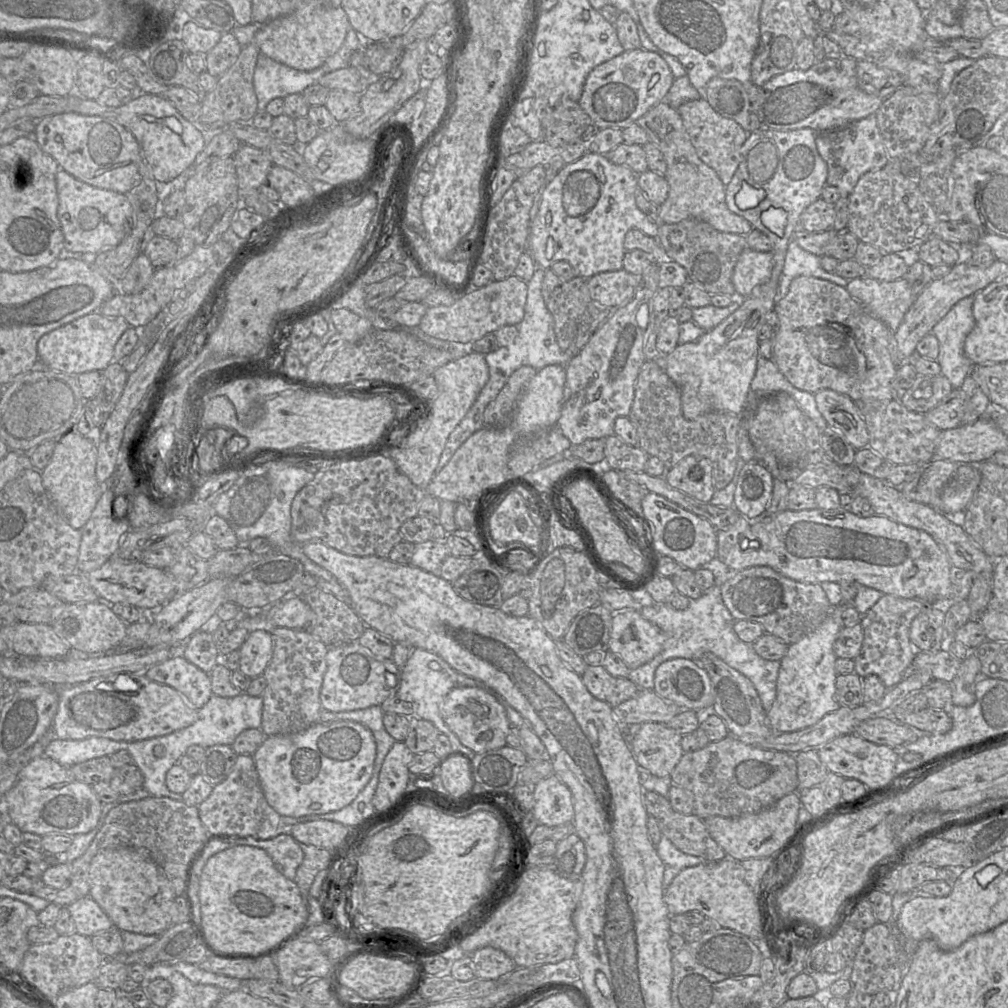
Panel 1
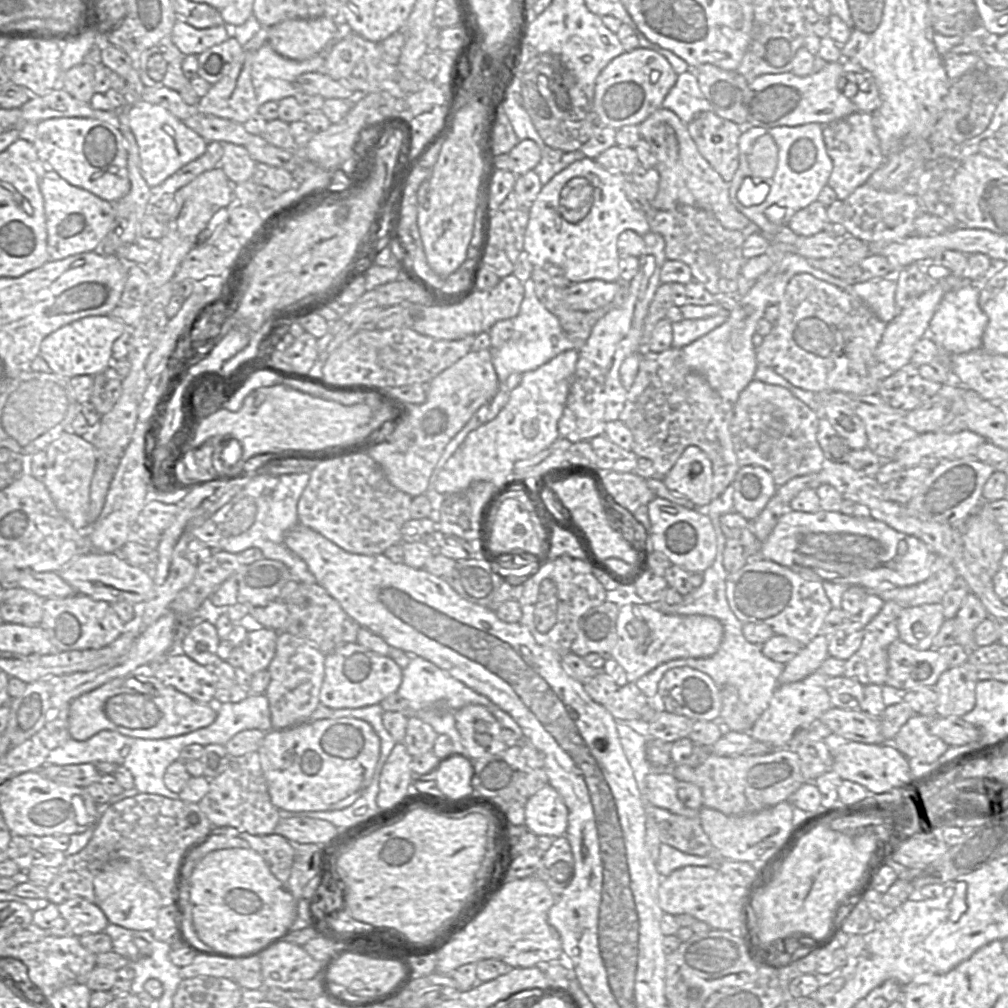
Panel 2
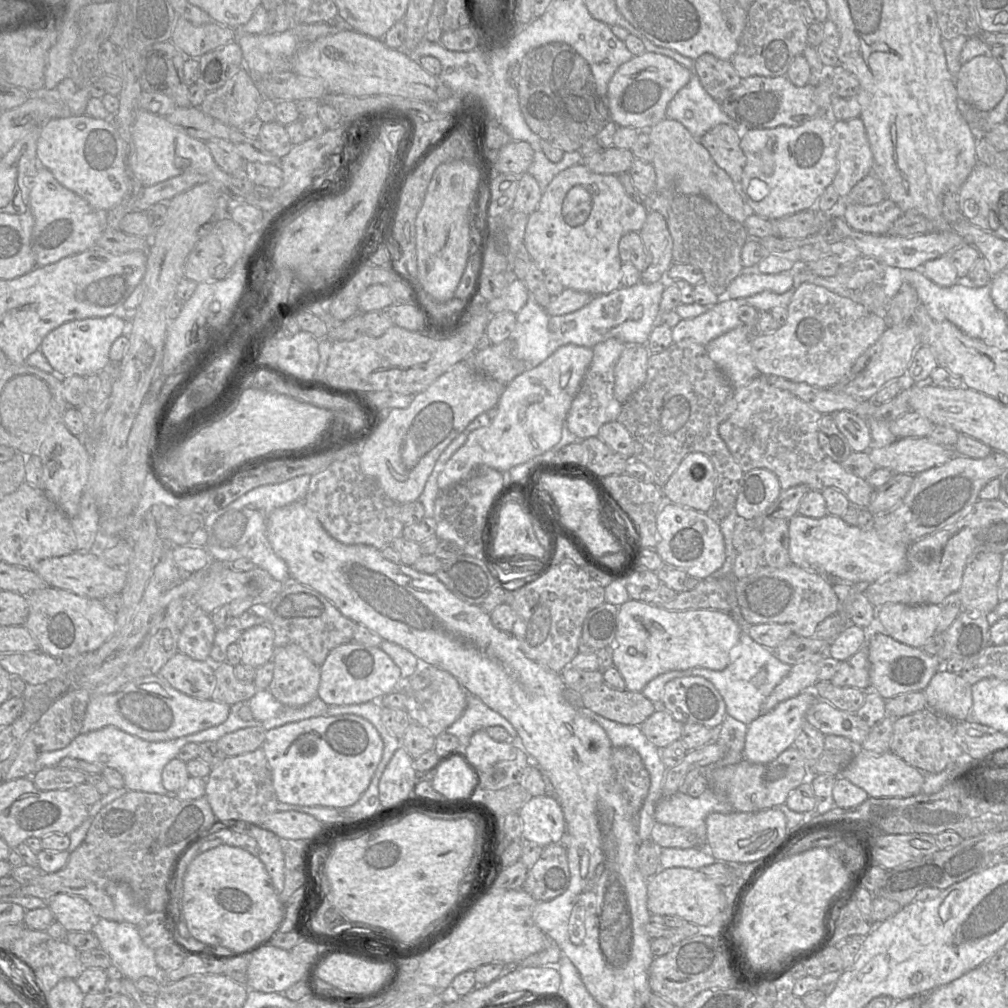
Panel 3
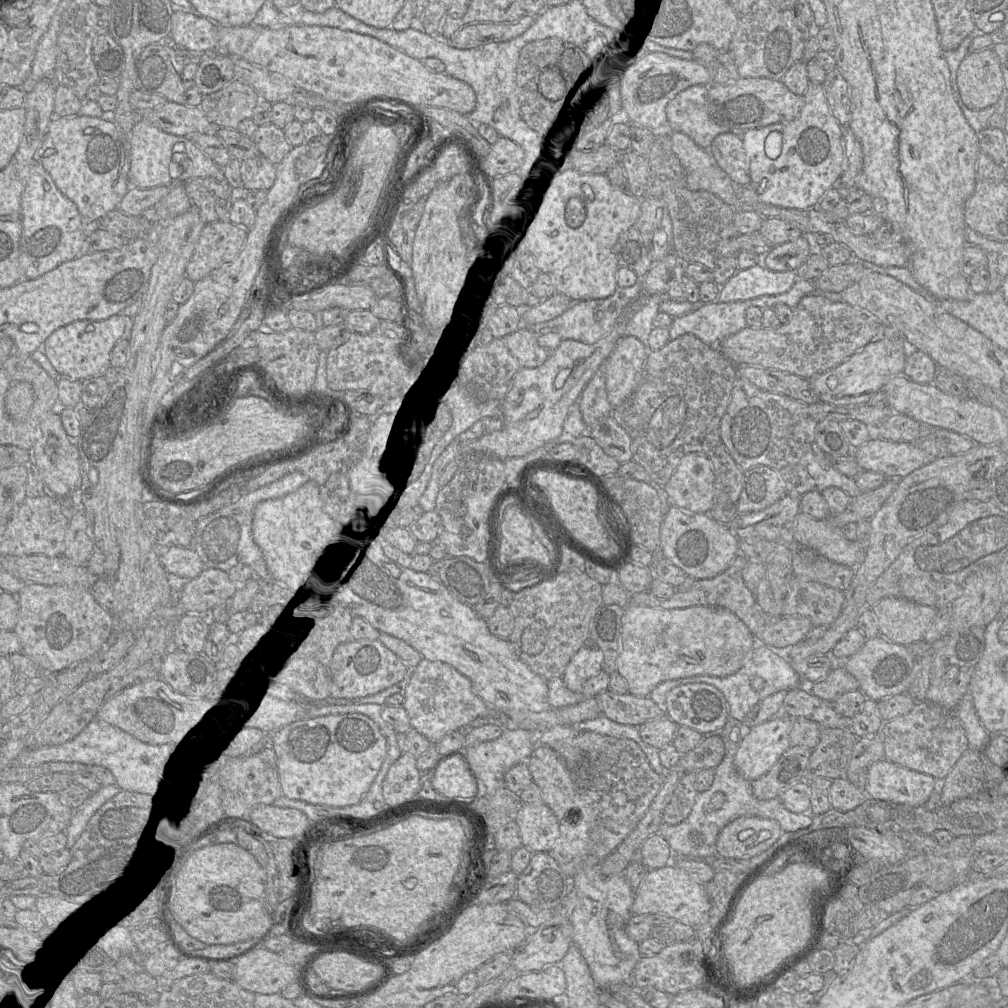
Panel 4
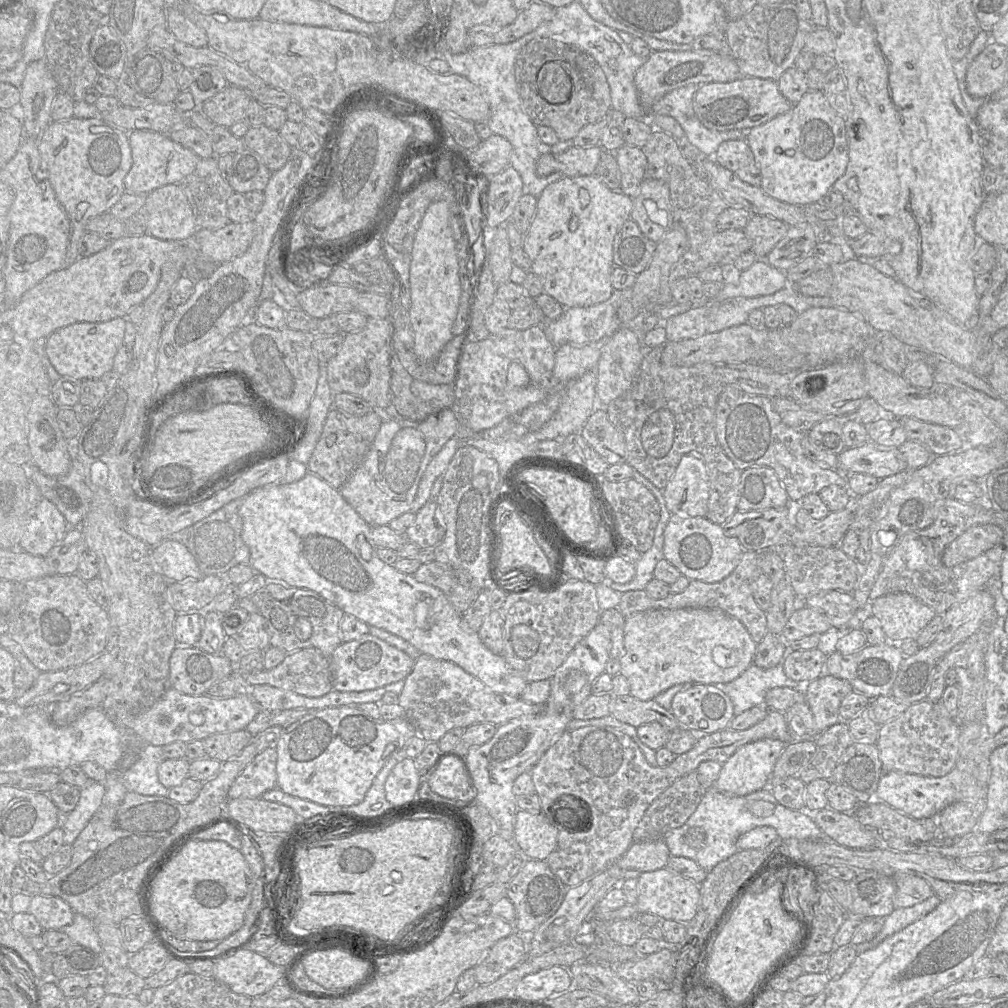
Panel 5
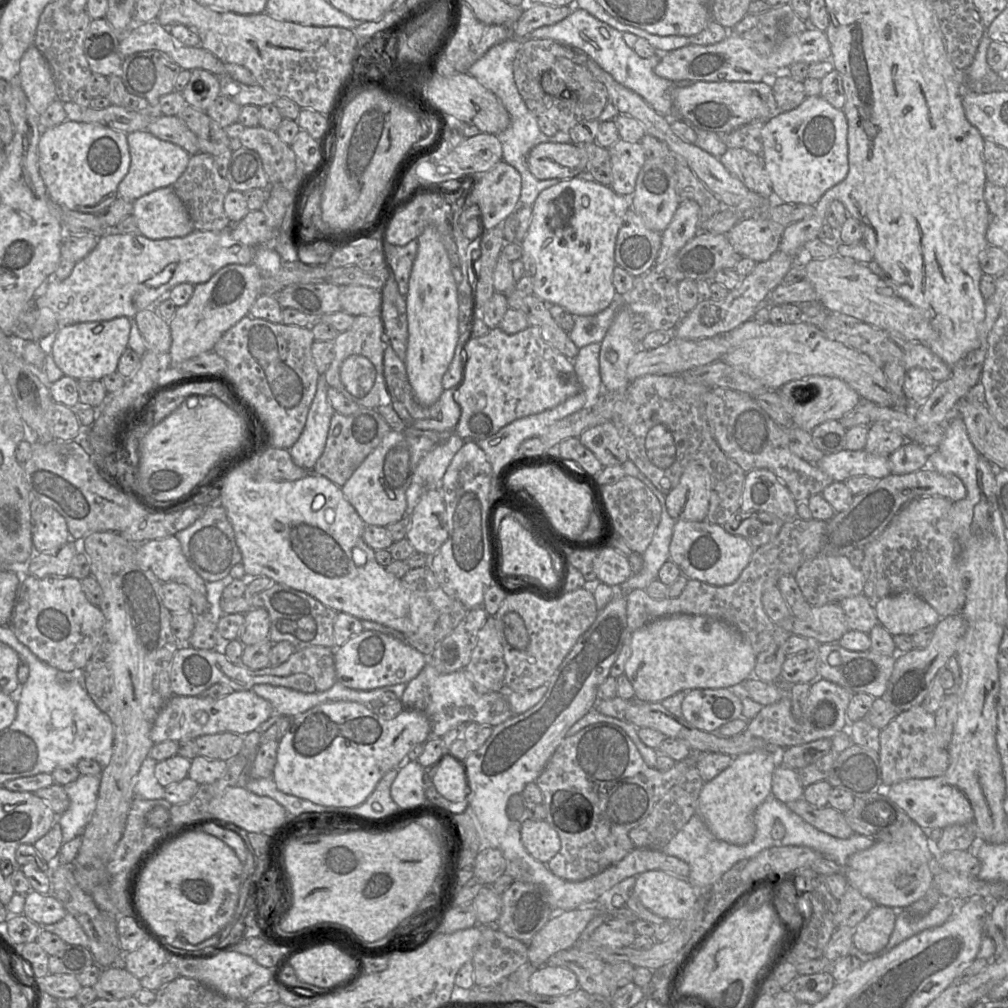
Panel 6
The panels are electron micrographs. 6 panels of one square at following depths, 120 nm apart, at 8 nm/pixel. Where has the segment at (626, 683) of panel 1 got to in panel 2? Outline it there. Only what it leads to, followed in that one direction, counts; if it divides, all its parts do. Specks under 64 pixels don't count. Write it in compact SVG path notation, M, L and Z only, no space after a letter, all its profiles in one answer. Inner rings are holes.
M599 671L594 677L583 683L587 694L596 702L605 707L616 720L639 720L643 707L652 702L636 686L628 682L623 686L617 685L604 671Z

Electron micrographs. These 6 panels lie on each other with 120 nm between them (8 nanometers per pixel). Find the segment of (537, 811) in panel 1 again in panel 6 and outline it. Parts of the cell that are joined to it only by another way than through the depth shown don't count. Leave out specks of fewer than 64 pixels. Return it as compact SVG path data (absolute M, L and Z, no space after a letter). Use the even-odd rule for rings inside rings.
M523 820L521 842L534 859L544 864L547 864L561 847L557 832L545 820Z

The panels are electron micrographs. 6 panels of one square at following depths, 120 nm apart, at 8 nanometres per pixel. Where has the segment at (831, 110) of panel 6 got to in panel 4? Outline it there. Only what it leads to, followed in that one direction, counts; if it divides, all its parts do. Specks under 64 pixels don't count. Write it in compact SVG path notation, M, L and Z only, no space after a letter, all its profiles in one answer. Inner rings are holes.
M809 82L808 88L806 92L804 93L805 98L805 104L802 107L800 113L797 117L795 117L791 121L782 121L774 124L770 124L761 128L752 128L745 131L745 133L742 135L742 140L744 144L744 149L747 155L750 158L750 176L751 181L749 185L744 186L750 186L752 190L754 190L757 193L757 186L761 183L762 179L767 180L767 184L765 187L765 190L762 194L759 194L759 200L766 204L771 204L783 208L792 208L792 209L799 209L799 210L805 210L810 208L817 208L818 203L823 198L823 196L827 193L827 191L831 187L835 187L836 184L839 182L840 177L845 169L845 150L843 146L843 126L839 124L839 122L836 120L836 118L833 116L829 104L826 100L826 95L824 93L823 87L821 84L812 83ZM774 131L778 131L782 134L782 151L781 154L776 159L769 158L765 153L765 140L767 136Z

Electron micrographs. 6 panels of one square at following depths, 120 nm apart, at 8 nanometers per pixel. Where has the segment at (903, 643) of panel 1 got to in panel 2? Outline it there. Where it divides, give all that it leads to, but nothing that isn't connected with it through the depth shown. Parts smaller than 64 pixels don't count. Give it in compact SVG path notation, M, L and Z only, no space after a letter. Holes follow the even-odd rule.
M894 601L884 602L879 613L864 626L864 637L860 648L845 661L844 676L859 681L862 685L886 685L888 672L888 647L899 639L897 619L902 607Z

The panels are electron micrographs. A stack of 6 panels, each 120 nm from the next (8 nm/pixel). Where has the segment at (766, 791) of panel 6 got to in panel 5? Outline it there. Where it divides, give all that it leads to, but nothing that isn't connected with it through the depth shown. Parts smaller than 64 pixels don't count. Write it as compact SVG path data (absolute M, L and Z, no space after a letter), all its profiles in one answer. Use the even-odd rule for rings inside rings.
M761 739L747 743L734 752L722 765L714 787L737 796L744 796L768 786L775 763L786 747L786 743L777 739Z

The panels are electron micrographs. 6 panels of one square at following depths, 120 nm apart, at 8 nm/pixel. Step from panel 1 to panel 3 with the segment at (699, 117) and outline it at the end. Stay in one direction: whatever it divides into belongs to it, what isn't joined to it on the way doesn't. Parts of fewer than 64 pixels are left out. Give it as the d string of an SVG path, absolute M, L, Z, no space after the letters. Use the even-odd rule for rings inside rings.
M719 124L698 140L708 150L715 163L731 177L735 185L740 183L747 162L740 147L741 139L733 127Z

